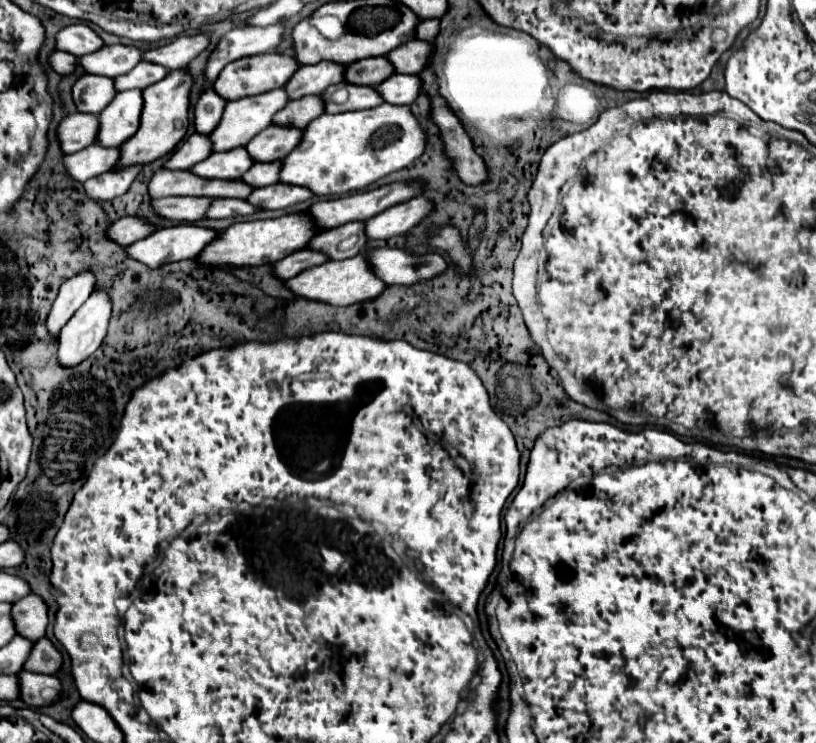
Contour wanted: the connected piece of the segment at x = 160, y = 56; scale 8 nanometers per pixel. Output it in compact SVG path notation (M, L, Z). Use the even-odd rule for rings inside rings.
M206 34L178 36L166 46L144 52L144 60L162 64L166 70L186 68L200 52L204 52L208 48L208 44L210 44L210 38Z

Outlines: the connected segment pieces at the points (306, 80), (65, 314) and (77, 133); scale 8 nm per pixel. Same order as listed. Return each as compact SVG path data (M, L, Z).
M318 62L312 66L300 66L300 70L288 80L284 86L288 90L290 100L308 96L308 94L322 94L328 86L344 82L346 64L338 62Z
M84 270L80 274L76 274L74 278L66 280L60 288L58 298L52 304L52 310L48 314L48 330L58 336L60 328L72 318L72 314L84 304L84 300L88 298L88 294L94 290L96 284L96 276L92 270Z
M76 112L66 116L58 126L58 140L62 146L62 152L74 154L90 144L96 142L100 130L100 122L96 114Z

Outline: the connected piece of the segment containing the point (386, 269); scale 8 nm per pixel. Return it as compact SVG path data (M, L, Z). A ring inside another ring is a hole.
M376 248L366 254L368 260L372 258L374 270L380 274L380 278L384 278L388 286L390 284L412 286L418 282L428 282L448 268L444 258L436 252L418 256L402 248Z

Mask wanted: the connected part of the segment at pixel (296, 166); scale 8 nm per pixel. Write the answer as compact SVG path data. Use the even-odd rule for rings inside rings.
M384 102L370 110L322 114L304 130L302 142L282 160L280 180L308 186L316 196L362 190L382 176L402 170L426 150L426 132L410 106Z

